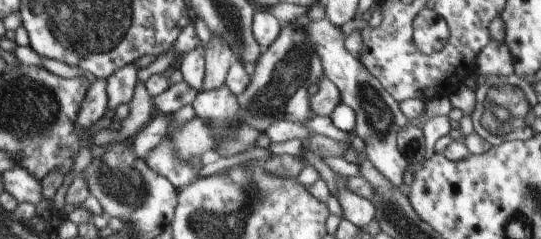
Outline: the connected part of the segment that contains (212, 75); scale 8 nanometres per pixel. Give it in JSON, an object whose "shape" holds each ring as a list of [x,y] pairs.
{"shape":[[[211,34],[205,44],[206,64],[203,90],[212,90],[225,84],[231,64],[237,59],[232,47],[217,34]]]}

